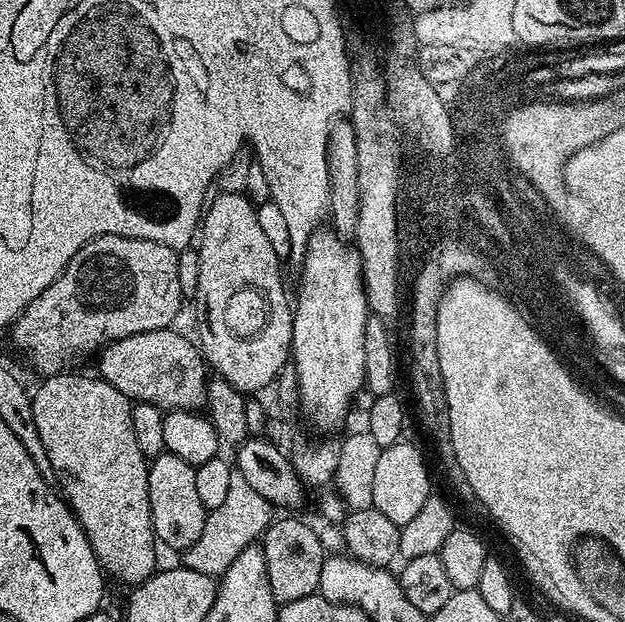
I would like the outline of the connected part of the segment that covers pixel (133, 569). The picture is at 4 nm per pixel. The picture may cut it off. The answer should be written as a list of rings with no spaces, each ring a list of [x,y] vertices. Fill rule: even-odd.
[[[58,374],[55,376],[46,376],[40,382],[37,393],[32,393],[33,416],[35,418],[36,429],[43,440],[43,447],[47,450],[47,455],[51,460],[52,466],[55,468],[55,474],[58,476],[59,492],[66,504],[68,504],[77,521],[81,523],[81,529],[85,532],[87,542],[91,546],[91,550],[95,554],[97,563],[101,565],[104,575],[117,580],[122,580],[128,586],[136,586],[144,584],[148,576],[152,576],[158,571],[157,564],[157,548],[158,541],[153,535],[153,523],[151,522],[151,502],[149,501],[149,464],[145,456],[139,450],[139,446],[135,442],[135,430],[133,429],[133,419],[131,418],[131,401],[123,394],[119,394],[119,390],[115,390],[115,386],[108,384],[106,380],[93,376],[65,376],[66,374]]]

